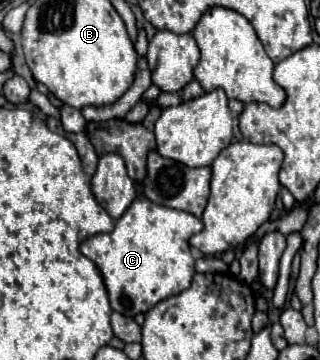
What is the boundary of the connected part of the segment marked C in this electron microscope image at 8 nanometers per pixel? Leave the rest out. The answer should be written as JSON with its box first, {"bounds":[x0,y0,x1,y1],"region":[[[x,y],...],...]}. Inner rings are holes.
{"bounds":[80,197,202,317],"region":[[[146,197],[134,199],[132,207],[116,221],[114,231],[88,237],[80,251],[100,269],[114,311],[134,317],[146,313],[158,301],[178,295],[190,287],[194,257],[188,239],[202,231],[202,219],[186,211],[160,207]]]}

